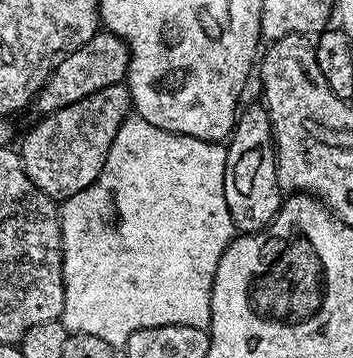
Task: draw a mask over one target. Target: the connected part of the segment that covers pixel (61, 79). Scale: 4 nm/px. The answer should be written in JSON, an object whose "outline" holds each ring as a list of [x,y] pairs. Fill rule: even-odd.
{"outline":[[[99,31],[83,47],[71,51],[55,67],[55,71],[45,80],[45,86],[38,91],[35,98],[38,114],[54,113],[63,107],[71,107],[71,103],[79,103],[79,99],[87,99],[87,95],[95,95],[95,91],[103,91],[103,87],[115,87],[122,84],[129,76],[129,48],[123,38],[116,37],[108,31]]]}

